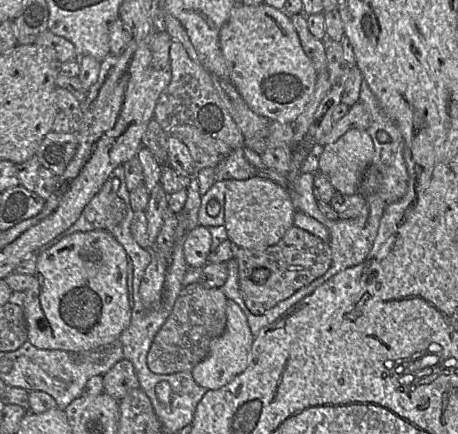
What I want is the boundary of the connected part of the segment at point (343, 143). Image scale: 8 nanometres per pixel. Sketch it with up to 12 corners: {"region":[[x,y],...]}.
{"region":[[350,129],[324,146],[318,171],[355,194],[372,163],[373,140]]}

